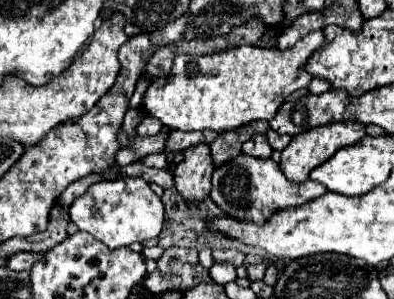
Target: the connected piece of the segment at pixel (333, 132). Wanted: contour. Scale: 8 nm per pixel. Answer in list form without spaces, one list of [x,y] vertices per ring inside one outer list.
[[[336,121],[336,123],[330,123],[330,125],[322,125],[318,129],[310,129],[306,133],[300,133],[298,137],[292,137],[292,141],[288,143],[286,149],[282,149],[280,169],[294,183],[306,181],[312,169],[316,169],[318,165],[328,161],[338,149],[358,143],[364,135],[366,135],[364,125],[358,123],[358,121]]]

